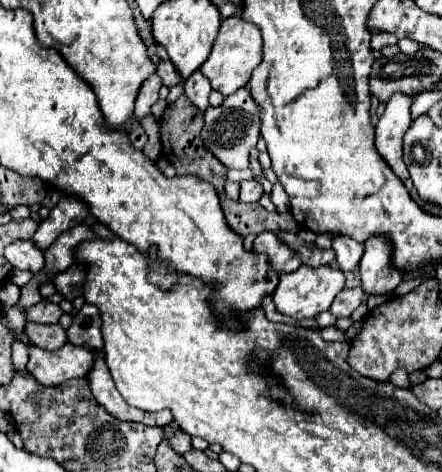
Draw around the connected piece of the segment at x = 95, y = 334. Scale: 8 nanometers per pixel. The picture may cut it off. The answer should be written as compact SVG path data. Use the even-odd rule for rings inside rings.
M84 304L82 310L74 316L66 334L68 334L68 342L74 346L86 346L92 352L102 350L100 312L94 306Z

